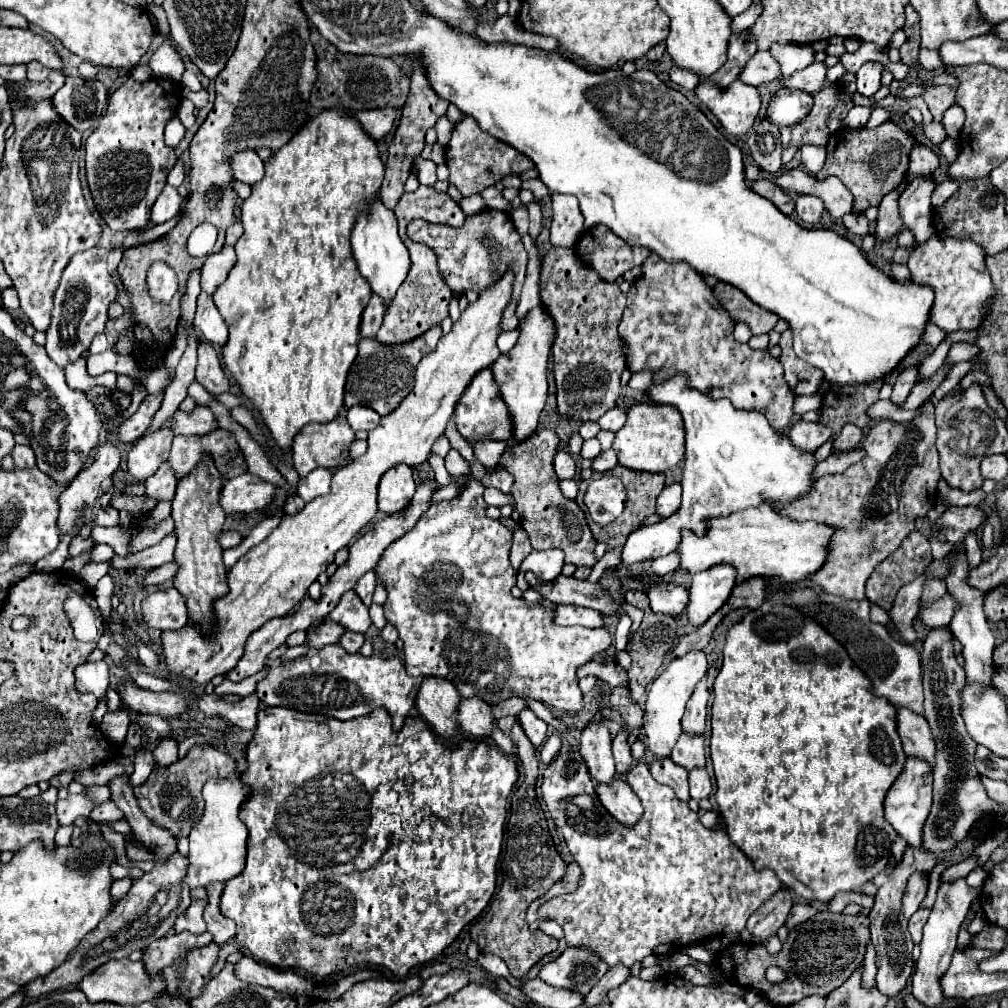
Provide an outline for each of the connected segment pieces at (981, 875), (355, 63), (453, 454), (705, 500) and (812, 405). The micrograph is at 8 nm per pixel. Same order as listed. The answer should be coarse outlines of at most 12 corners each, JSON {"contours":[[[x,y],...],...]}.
{"contours":[[[975,868],[965,880],[973,888],[981,888],[987,872]],[[311,28],[311,106],[401,108],[409,76],[391,58],[341,54]],[[457,450],[445,456],[445,468],[457,486],[465,486],[467,460]],[[687,388],[677,514],[629,534],[623,566],[667,556],[685,528],[813,490],[817,466],[759,412]],[[819,394],[797,396],[793,410],[803,416],[809,410],[821,408]]]}

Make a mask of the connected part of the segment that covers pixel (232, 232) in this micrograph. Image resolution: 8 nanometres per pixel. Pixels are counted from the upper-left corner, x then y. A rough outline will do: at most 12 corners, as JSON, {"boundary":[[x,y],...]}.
{"boundary":[[236,221],[226,231],[225,244],[234,246],[244,228]]}

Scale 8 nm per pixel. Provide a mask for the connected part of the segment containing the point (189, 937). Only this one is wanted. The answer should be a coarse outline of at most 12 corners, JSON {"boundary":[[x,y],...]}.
{"boundary":[[191,932],[159,938],[143,956],[149,972],[181,960],[193,948],[207,946],[213,936]]}

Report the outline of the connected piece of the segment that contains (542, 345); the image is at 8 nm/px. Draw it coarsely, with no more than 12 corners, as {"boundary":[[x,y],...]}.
{"boundary":[[535,306],[519,340],[491,370],[509,406],[513,436],[537,430],[547,400],[555,340],[549,312]]}

